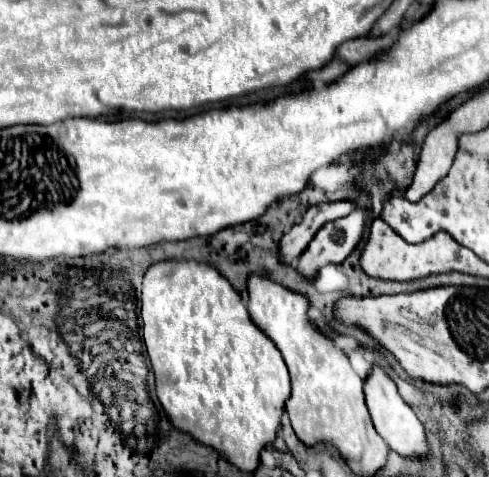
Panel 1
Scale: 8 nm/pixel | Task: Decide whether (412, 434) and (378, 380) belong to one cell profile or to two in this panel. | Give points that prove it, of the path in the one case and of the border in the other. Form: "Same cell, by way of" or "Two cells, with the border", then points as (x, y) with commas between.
Same cell, by way of (380, 400)

